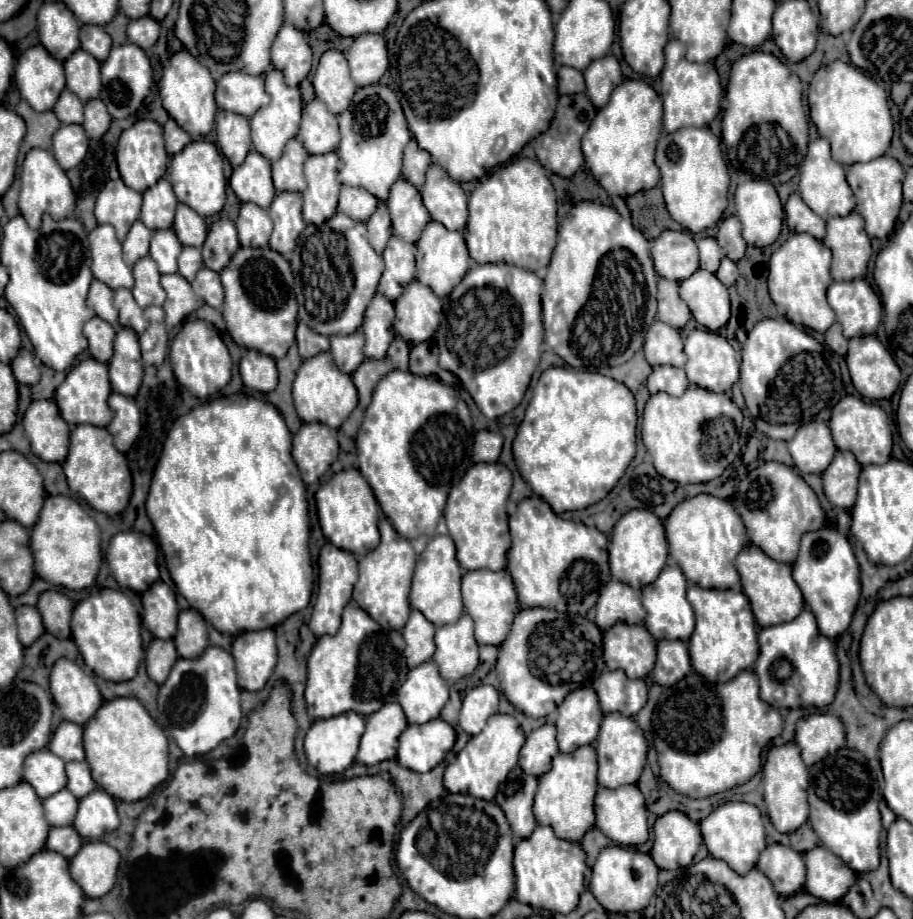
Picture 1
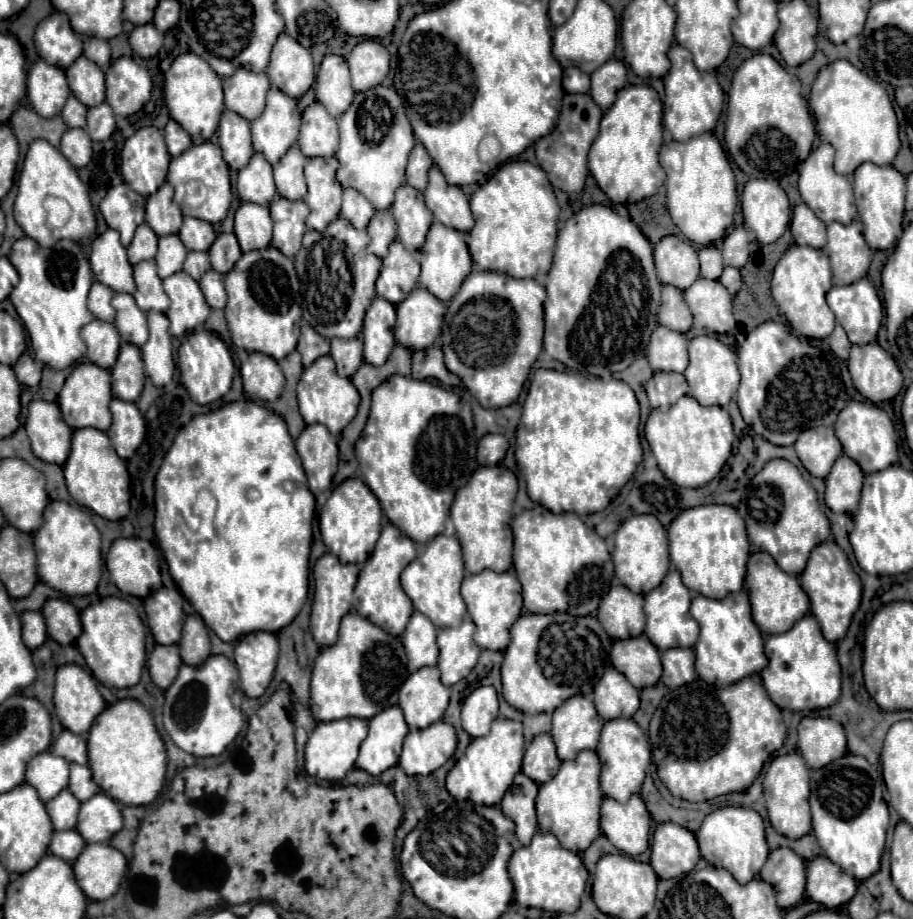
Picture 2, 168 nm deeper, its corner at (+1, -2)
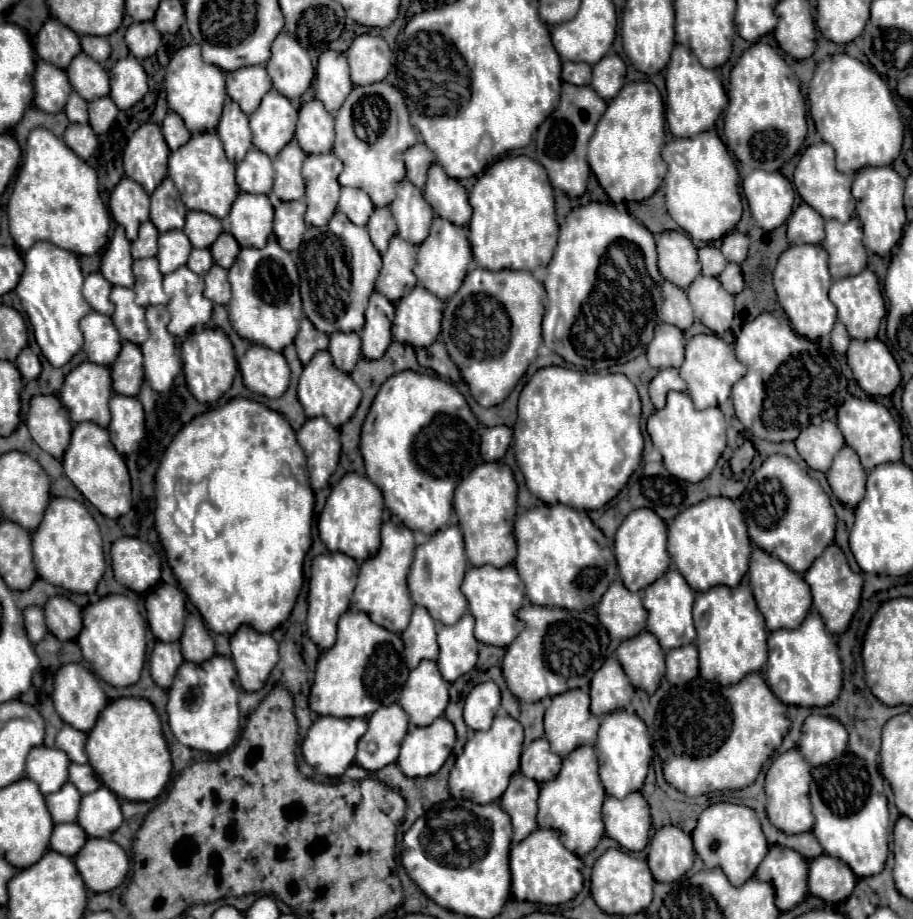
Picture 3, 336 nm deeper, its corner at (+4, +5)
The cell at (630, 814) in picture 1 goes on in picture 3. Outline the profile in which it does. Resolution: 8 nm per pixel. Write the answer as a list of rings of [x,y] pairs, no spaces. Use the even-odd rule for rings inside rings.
[[[632,792],[622,800],[606,796],[602,820],[606,826],[606,836],[616,840],[622,848],[640,852],[648,844],[650,810],[640,792]]]

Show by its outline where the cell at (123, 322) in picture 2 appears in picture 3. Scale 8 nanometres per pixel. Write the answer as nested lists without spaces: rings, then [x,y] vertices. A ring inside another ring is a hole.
[[[114,286],[110,294],[110,300],[116,306],[112,320],[124,342],[142,344],[148,338],[148,326],[144,320],[144,308],[138,306],[134,298],[136,294],[130,288]]]

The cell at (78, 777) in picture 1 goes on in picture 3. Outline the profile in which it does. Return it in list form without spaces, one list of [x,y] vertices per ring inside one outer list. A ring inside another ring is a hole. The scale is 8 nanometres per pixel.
[[[70,764],[68,768],[70,772],[70,782],[82,792],[82,794],[88,794],[88,792],[94,792],[98,786],[100,786],[100,780],[98,776],[94,774],[94,770],[90,768],[90,764]]]

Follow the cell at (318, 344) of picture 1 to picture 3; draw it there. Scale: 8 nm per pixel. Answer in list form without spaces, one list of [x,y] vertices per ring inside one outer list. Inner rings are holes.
[[[302,318],[294,344],[296,344],[298,358],[302,360],[302,364],[308,364],[316,352],[328,348],[328,336],[324,332],[318,332],[314,324],[310,324],[308,318]]]

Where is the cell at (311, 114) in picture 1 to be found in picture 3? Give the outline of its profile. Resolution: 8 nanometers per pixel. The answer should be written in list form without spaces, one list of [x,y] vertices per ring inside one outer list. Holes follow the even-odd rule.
[[[310,100],[302,104],[300,118],[296,124],[294,140],[306,154],[330,152],[334,144],[334,116],[326,112],[320,100]]]

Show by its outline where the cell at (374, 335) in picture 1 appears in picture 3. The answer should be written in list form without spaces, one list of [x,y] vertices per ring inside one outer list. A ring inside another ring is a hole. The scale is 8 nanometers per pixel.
[[[372,292],[366,308],[366,324],[362,328],[362,354],[370,360],[382,358],[392,342],[390,326],[394,320],[394,304],[380,292]]]

